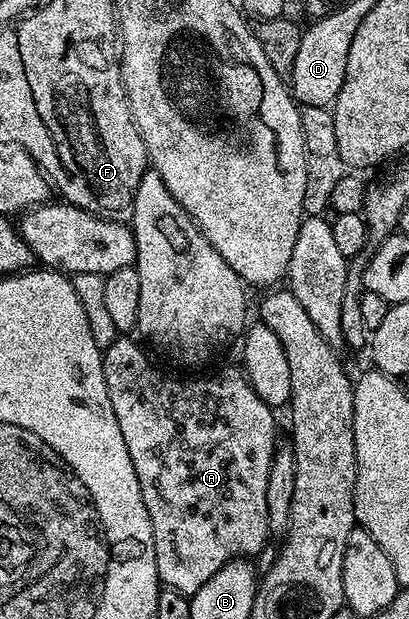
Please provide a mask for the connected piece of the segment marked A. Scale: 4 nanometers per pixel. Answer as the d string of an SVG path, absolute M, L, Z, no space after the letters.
M116 337L109 347L103 348L104 376L106 389L110 397L110 405L114 405L114 417L118 417L118 429L122 429L122 437L126 441L126 449L130 449L130 461L134 461L134 473L138 473L138 485L142 489L142 501L146 501L146 513L150 513L150 525L154 533L154 557L158 565L158 577L164 587L174 589L178 593L191 596L222 565L231 559L253 557L264 547L264 542L270 539L268 522L266 521L266 481L270 478L270 465L274 461L274 453L278 446L276 439L276 419L273 408L258 397L256 388L247 378L240 375L208 375L205 379L175 379L164 371L159 371L148 360L148 355L135 343L132 337Z

